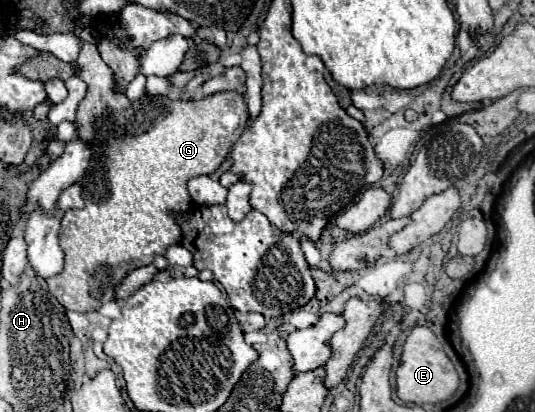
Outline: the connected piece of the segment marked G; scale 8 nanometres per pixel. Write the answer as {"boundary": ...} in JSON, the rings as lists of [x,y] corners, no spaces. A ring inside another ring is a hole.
{"boundary":[[[84,43],[72,65],[78,67],[74,69],[76,75],[88,85],[86,97],[78,105],[78,135],[96,147],[96,159],[92,161],[88,175],[82,179],[84,209],[66,211],[62,217],[60,247],[64,249],[64,271],[46,279],[46,287],[66,309],[90,313],[112,301],[114,289],[130,271],[150,265],[154,257],[164,255],[170,245],[180,241],[176,215],[192,207],[186,183],[192,177],[214,173],[222,165],[232,145],[240,139],[248,123],[248,113],[242,95],[236,91],[214,93],[200,101],[172,101],[170,97],[146,95],[132,103],[124,93],[112,93],[112,71],[100,59],[94,43]]]}

